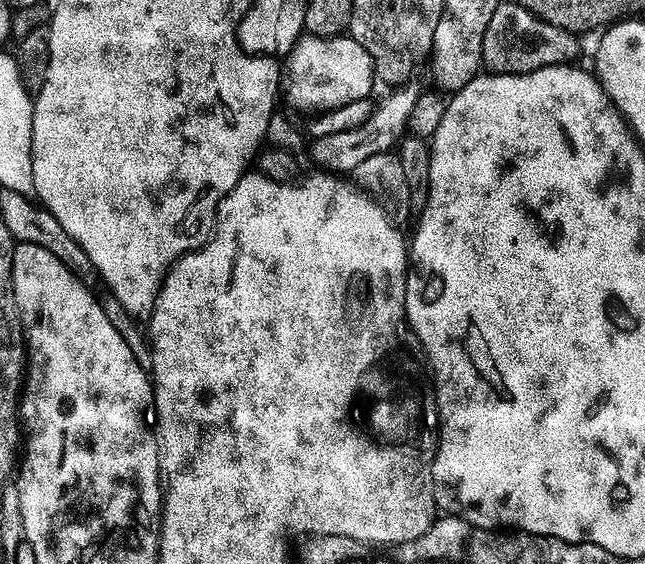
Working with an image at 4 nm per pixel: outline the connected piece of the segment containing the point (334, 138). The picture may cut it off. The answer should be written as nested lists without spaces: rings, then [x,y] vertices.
[[[409,82],[393,87],[389,92],[392,93],[381,104],[377,103],[373,107],[372,113],[362,126],[342,130],[341,133],[326,134],[325,137],[311,141],[312,160],[320,164],[316,166],[333,174],[352,174],[365,158],[371,158],[373,154],[391,152],[399,145],[408,132],[408,119],[421,96],[422,88],[416,85],[416,82]]]

